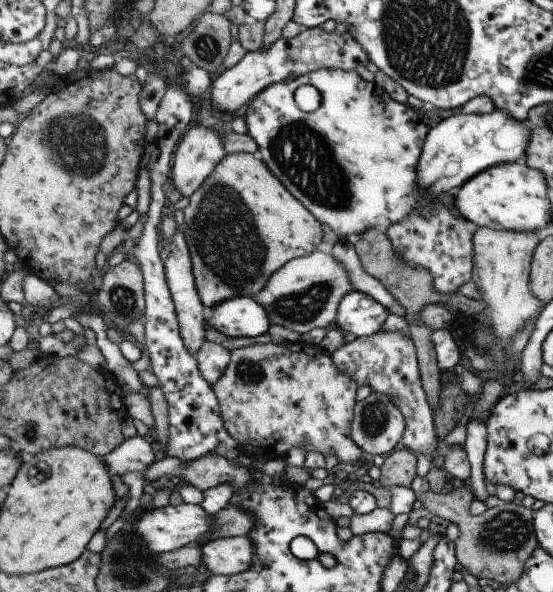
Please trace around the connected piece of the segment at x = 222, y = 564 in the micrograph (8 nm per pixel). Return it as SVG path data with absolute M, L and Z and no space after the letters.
M247 536L209 539L201 544L200 562L211 575L234 575L250 567L252 544Z

